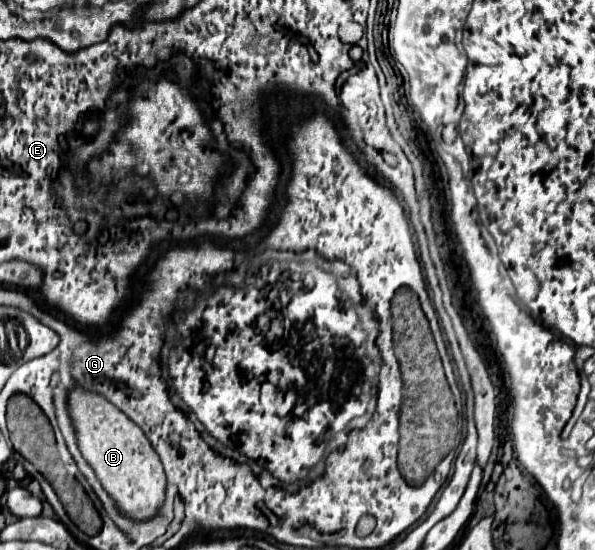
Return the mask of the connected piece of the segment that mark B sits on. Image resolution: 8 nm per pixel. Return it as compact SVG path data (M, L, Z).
M84 388L68 390L68 416L72 420L78 448L92 466L102 488L114 500L114 506L132 520L150 520L158 514L166 494L166 474L152 444L124 412L110 404L104 396Z

